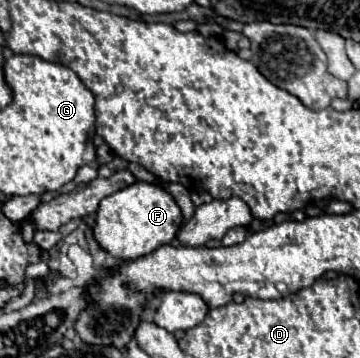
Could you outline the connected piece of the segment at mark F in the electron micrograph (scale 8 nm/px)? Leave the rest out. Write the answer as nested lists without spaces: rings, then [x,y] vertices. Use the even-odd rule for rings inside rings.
[[[137,181],[101,200],[97,208],[93,236],[107,254],[121,262],[129,262],[151,254],[159,246],[171,244],[177,236],[181,222],[181,210],[171,194],[155,184]]]

